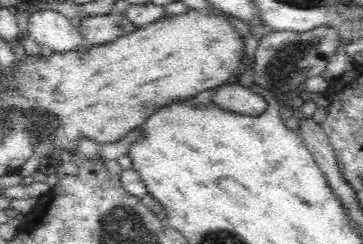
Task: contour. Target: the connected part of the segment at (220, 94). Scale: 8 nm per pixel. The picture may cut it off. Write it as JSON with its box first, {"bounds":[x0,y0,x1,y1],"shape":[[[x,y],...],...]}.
{"bounds":[211,81,268,115],"shape":[[[236,81],[220,86],[214,92],[211,104],[218,104],[218,107],[238,112],[240,115],[260,115],[266,112],[268,107],[263,97]]]}

